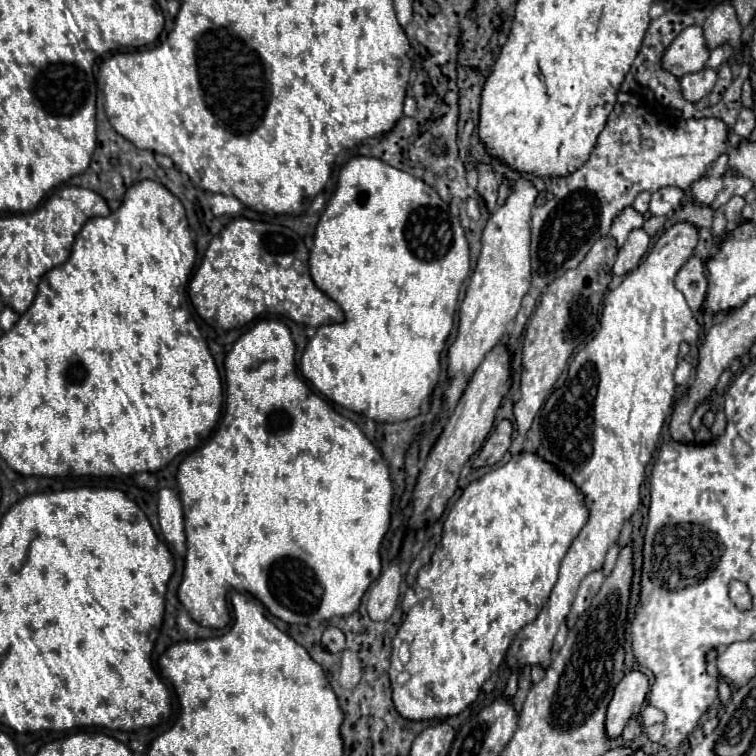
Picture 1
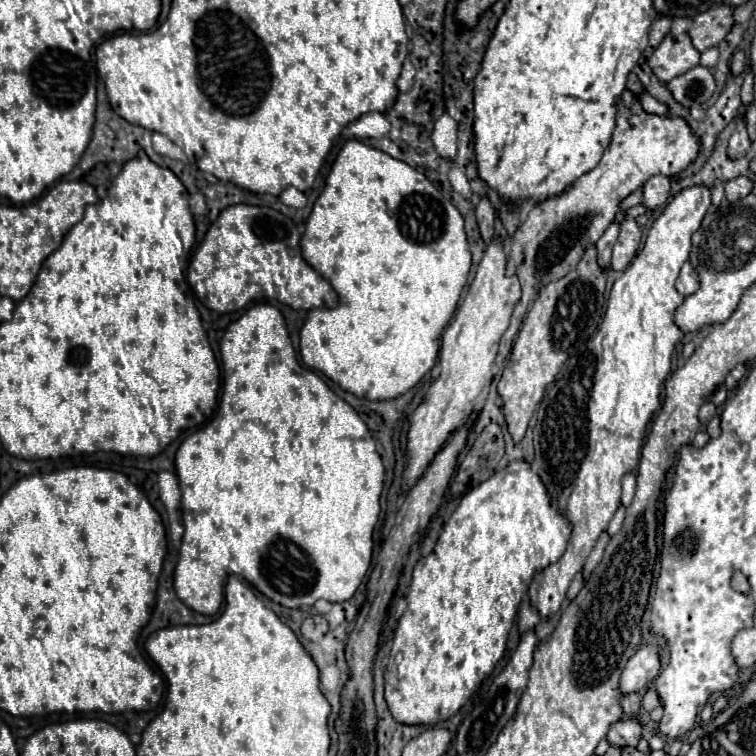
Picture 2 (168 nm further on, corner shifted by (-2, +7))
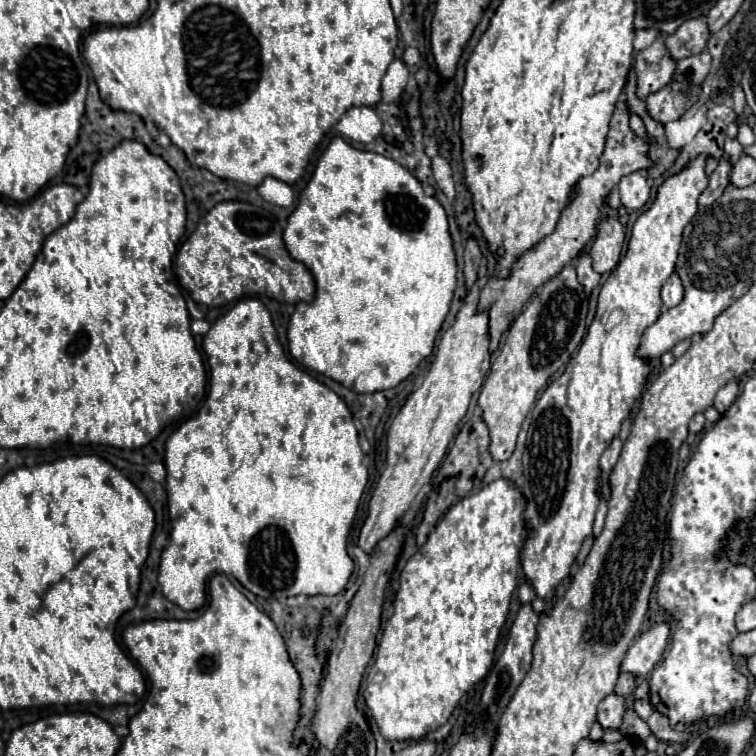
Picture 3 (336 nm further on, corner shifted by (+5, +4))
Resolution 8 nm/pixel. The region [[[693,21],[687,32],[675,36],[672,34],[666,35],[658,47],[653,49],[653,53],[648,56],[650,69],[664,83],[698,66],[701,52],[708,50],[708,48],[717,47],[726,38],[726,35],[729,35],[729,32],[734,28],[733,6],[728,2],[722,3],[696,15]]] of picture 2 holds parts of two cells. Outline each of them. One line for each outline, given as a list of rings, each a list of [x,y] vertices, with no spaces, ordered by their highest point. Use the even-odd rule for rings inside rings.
[[[728,2],[722,3],[696,15],[693,21],[687,31],[689,39],[692,39],[696,51],[704,52],[717,47],[734,28],[733,6]]]
[[[688,32],[666,35],[648,56],[648,65],[659,80],[668,81],[684,74],[700,63],[701,52],[693,48]]]

